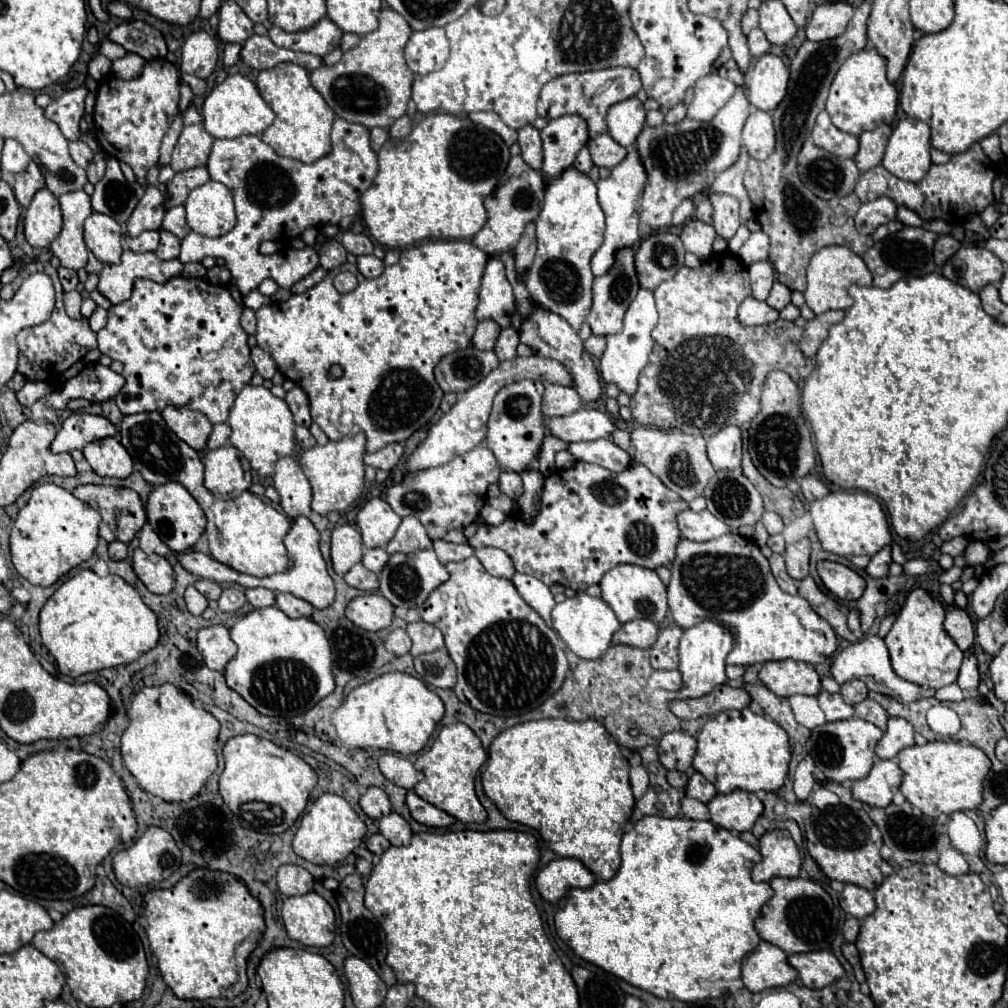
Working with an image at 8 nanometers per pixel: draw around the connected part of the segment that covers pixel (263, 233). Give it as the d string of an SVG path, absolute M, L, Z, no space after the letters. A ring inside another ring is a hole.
M344 118L334 120L332 128L332 152L318 162L304 164L300 160L278 156L258 136L238 136L232 140L214 140L208 172L212 180L226 184L234 192L236 202L236 226L218 238L206 238L190 232L182 240L180 260L184 264L200 262L204 256L222 258L232 272L232 282L242 296L256 290L262 280L272 278L280 288L290 288L306 274L320 266L314 248L288 248L264 256L258 252L264 240L276 240L280 236L300 236L310 226L338 224L346 230L358 216L358 198L378 172L376 152L370 146L370 128L352 124ZM256 166L264 170L256 172Z

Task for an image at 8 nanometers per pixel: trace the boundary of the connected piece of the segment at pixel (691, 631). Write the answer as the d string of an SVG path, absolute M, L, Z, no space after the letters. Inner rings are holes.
M702 620L700 624L686 628L680 640L680 672L684 676L684 686L678 692L660 692L662 700L670 702L676 698L698 698L726 682L726 656L734 646L734 638L728 626Z

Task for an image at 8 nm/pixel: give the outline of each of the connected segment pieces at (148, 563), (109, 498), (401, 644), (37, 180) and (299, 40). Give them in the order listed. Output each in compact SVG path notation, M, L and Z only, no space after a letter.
M136 548L132 566L136 576L150 592L168 594L174 588L174 570L166 558L158 554L144 554L140 548Z
M86 484L78 486L72 494L102 514L100 536L106 542L120 540L128 544L146 524L144 504L140 496L130 488Z
M398 628L398 630L392 630L392 632L386 636L384 646L386 646L388 652L392 652L392 654L396 654L396 656L404 656L404 654L410 652L412 642L410 642L410 636L406 634L406 630L400 630L400 628Z
M32 160L26 170L18 172L16 174L16 184L14 184L14 194L16 194L16 200L20 202L20 206L28 206L32 196L46 188L46 180L44 180L44 172L40 170L40 166Z
M322 18L314 26L310 26L306 30L300 30L300 32L286 32L278 26L272 26L268 36L272 38L272 42L276 46L324 56L340 44L342 30L338 30L334 26L334 22L330 22L330 18Z

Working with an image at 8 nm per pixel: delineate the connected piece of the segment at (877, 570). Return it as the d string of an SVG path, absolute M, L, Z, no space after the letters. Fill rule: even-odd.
M884 546L878 554L874 554L870 558L870 564L866 566L866 574L872 578L882 578L888 574L888 566L890 566L892 558L890 558L890 546Z

